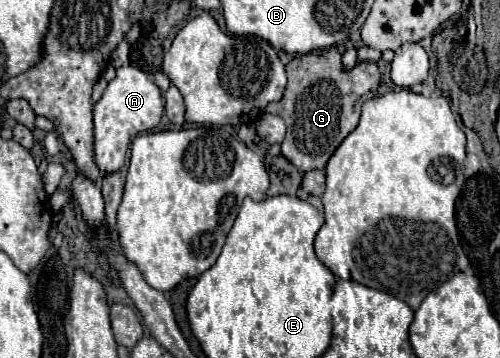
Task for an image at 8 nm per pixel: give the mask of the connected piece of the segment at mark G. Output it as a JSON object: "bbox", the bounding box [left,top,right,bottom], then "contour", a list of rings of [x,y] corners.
{"bbox":[266,46,380,172],"contour":[[[332,46],[324,52],[310,52],[292,58],[286,66],[286,72],[288,86],[284,98],[266,106],[266,112],[278,114],[288,126],[286,138],[282,142],[282,156],[288,158],[300,172],[314,168],[322,170],[340,142],[358,124],[360,110],[356,110],[356,100],[368,92],[370,98],[376,96],[380,70],[374,62],[358,62],[354,68],[346,70],[342,66],[342,54]]]}

